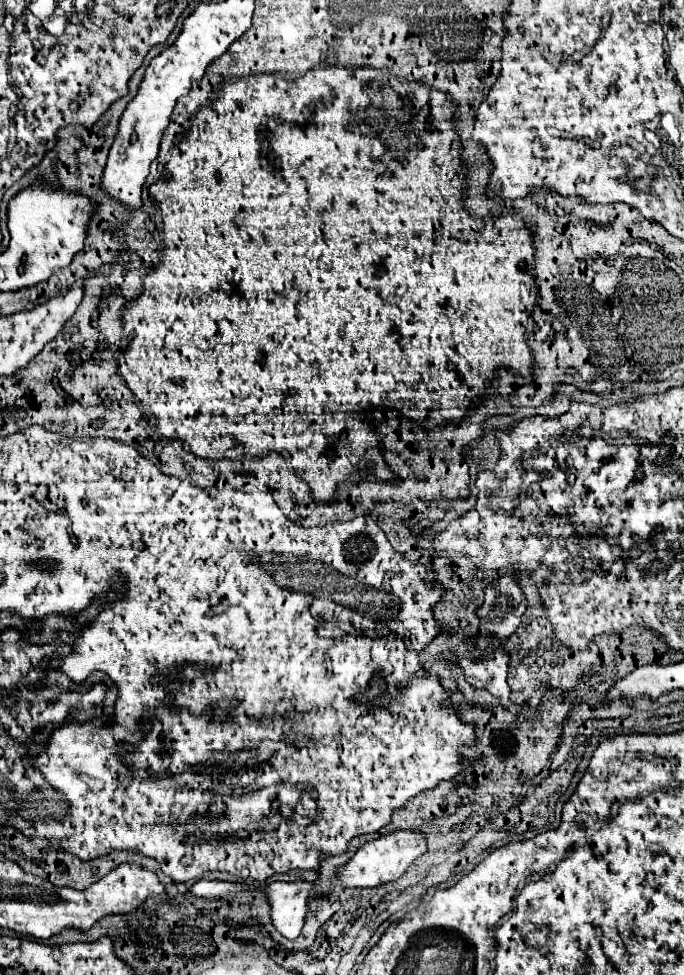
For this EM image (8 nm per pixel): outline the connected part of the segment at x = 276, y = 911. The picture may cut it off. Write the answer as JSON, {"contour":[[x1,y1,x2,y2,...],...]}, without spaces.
{"contour":[[273,882,261,890,269,898,271,922,285,938,297,938,309,912,313,882]]}

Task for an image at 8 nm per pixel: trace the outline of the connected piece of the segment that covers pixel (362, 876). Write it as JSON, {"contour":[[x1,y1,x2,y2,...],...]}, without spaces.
{"contour":[[401,830,395,834,387,834,387,836,379,836,377,840,369,840,365,842,355,856,345,862,343,866,337,868,337,878,343,886,347,888,367,888,367,886,381,886,385,882,393,882,397,880,407,866,419,858,423,852,427,850,425,840,419,832,411,832,411,830]]}

